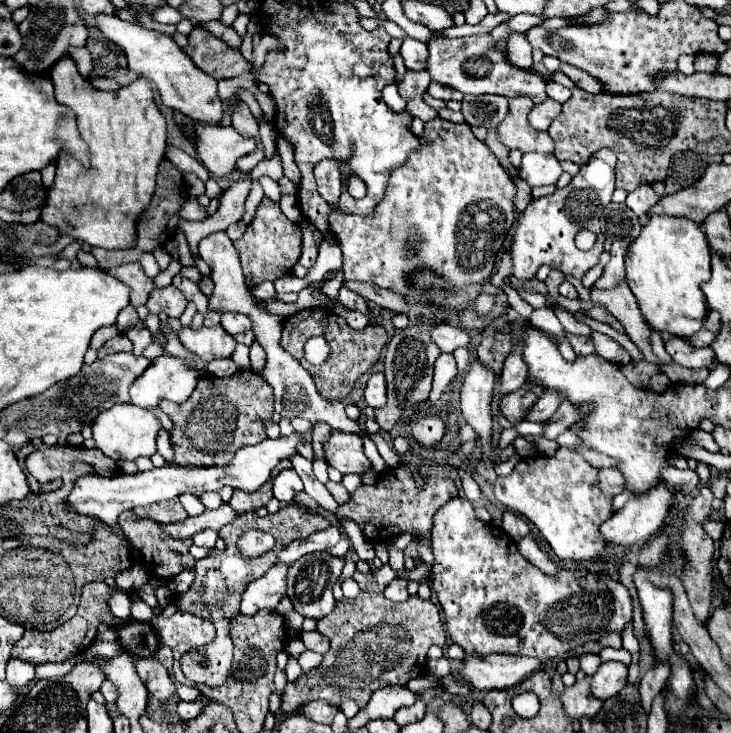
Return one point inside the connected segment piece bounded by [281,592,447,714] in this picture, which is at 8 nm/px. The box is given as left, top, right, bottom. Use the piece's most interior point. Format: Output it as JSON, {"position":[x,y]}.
{"position":[375,642]}

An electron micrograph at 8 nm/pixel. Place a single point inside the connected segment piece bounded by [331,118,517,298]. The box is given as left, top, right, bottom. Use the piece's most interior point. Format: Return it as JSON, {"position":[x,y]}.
{"position":[453,181]}

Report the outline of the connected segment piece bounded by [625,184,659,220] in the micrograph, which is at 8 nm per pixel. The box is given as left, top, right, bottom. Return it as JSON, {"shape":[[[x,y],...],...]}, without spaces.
{"shape":[[[643,184],[643,186],[635,188],[633,192],[629,192],[629,196],[627,196],[627,200],[625,200],[625,204],[627,204],[641,220],[647,218],[649,210],[651,210],[657,202],[659,202],[659,196],[653,192],[651,184]]]}

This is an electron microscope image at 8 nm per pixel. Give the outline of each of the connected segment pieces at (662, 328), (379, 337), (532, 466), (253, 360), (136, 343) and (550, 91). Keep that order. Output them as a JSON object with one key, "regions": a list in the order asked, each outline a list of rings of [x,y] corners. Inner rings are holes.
{"regions":[[[[651,216],[625,256],[627,282],[645,322],[657,332],[691,336],[703,328],[707,304],[701,282],[711,278],[711,248],[697,222],[685,216]]],[[[305,308],[285,320],[281,346],[295,360],[299,360],[301,366],[305,366],[309,370],[309,374],[313,376],[313,380],[317,384],[321,398],[335,402],[335,400],[345,400],[347,394],[351,392],[355,380],[359,376],[363,376],[379,360],[379,354],[381,354],[383,346],[387,344],[387,340],[389,340],[387,332],[381,326],[367,326],[363,330],[353,330],[347,326],[347,322],[341,316],[337,316],[333,312],[325,312],[323,308]],[[321,334],[327,338],[327,342],[331,346],[331,358],[323,366],[311,366],[303,358],[303,344],[307,338],[321,336]]],[[[559,448],[557,454],[549,456],[549,458],[533,456],[533,458],[521,460],[509,476],[497,478],[495,498],[513,514],[531,520],[561,560],[589,560],[607,548],[607,544],[599,536],[599,526],[613,514],[611,498],[603,496],[599,492],[599,488],[595,484],[595,476],[597,476],[597,470],[591,468],[583,460],[583,456],[579,456],[573,448]]],[[[256,339],[253,340],[250,347],[250,364],[255,372],[261,372],[263,364],[265,364],[265,350],[261,344],[257,344]]],[[[137,324],[137,326],[133,326],[129,332],[127,332],[127,336],[129,336],[129,340],[133,342],[133,352],[135,354],[143,354],[143,350],[145,350],[145,346],[149,346],[151,344],[151,332],[143,326],[143,324]]],[[[547,82],[547,96],[563,104],[563,102],[569,100],[571,94],[569,94],[569,88],[565,88],[565,86],[557,84],[557,82]]]]}

